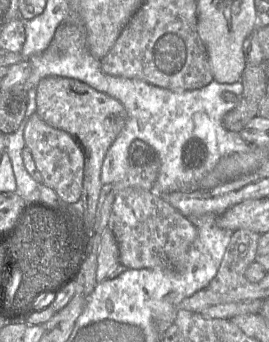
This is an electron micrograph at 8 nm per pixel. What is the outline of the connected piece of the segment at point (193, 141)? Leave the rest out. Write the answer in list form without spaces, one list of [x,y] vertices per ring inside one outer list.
[[[72,16],[63,24],[66,51],[60,51],[51,42],[47,50],[26,59],[31,65],[31,73],[24,88],[27,91],[37,88],[39,82],[48,77],[74,78],[121,102],[127,112],[127,119],[103,160],[102,185],[125,180],[128,152],[134,140],[147,143],[159,155],[161,165],[153,187],[158,194],[202,190],[200,181],[223,157],[252,149],[239,132],[228,131],[222,125],[224,115],[236,106],[235,102],[224,99],[222,83],[213,80],[200,89],[174,92],[142,80],[107,75],[101,69],[101,61],[89,52],[84,29],[75,21],[75,17]]]

